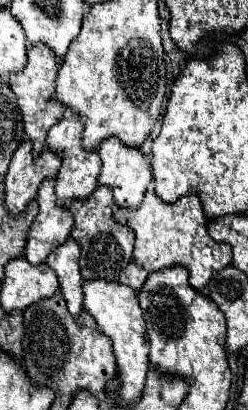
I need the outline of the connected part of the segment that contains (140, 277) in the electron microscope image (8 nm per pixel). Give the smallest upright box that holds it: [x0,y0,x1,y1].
[120,263,148,293]

